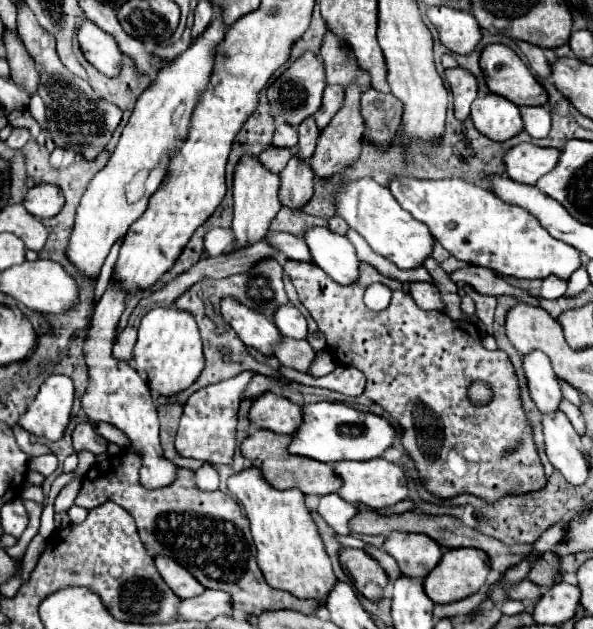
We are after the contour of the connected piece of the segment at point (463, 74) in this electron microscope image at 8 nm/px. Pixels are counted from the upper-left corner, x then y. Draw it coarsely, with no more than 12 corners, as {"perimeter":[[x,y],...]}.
{"perimeter":[[461,66],[445,70],[455,116],[465,120],[477,98],[477,80]]}

